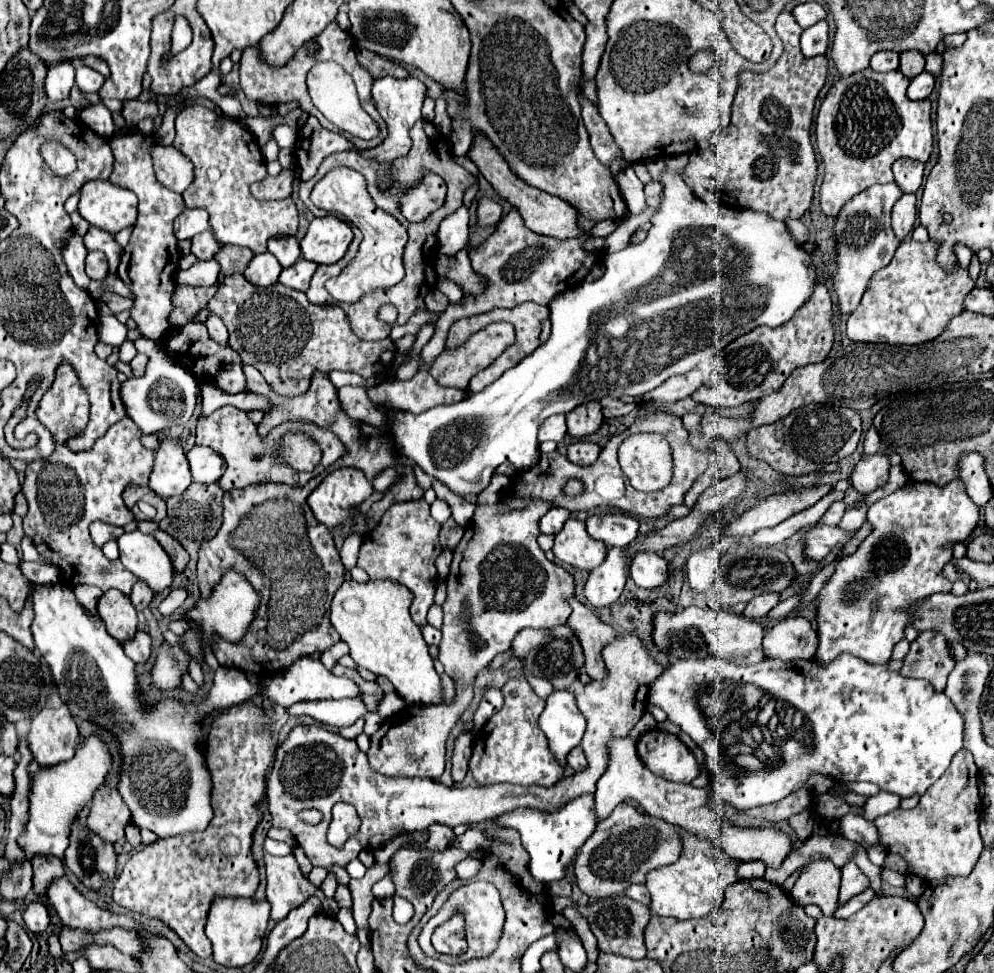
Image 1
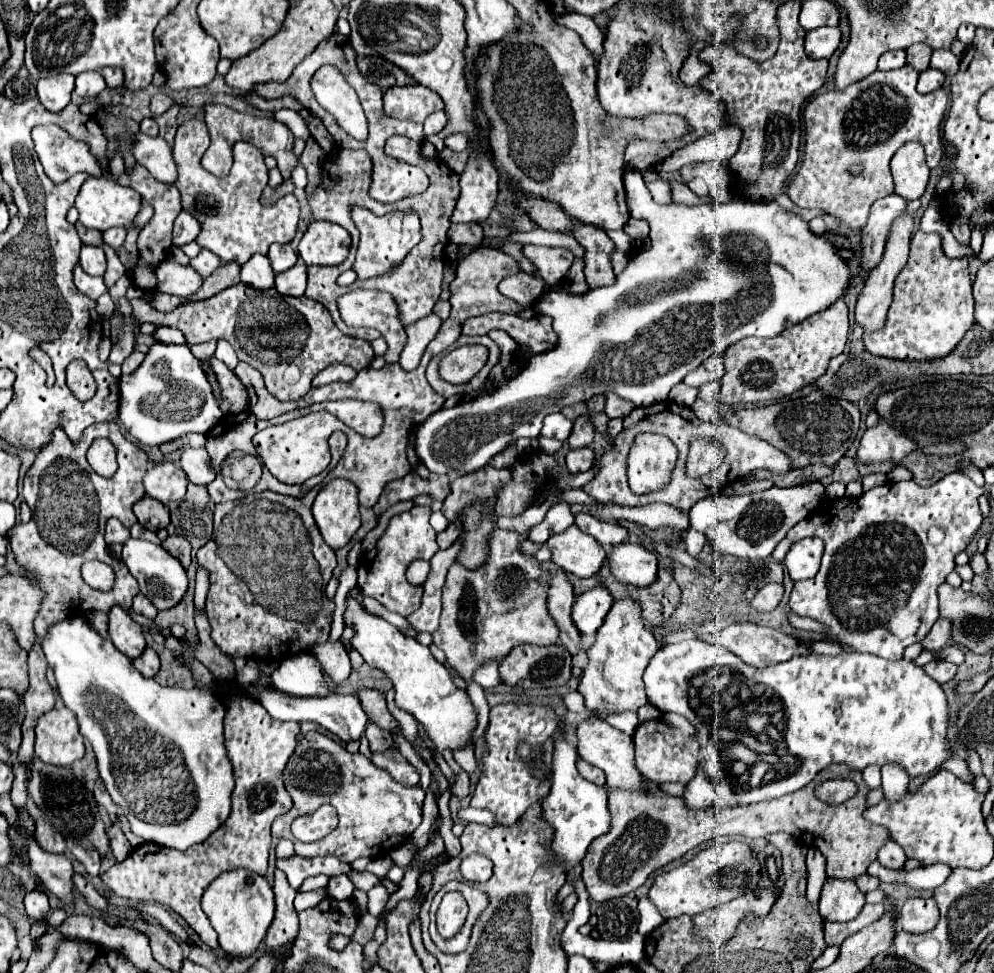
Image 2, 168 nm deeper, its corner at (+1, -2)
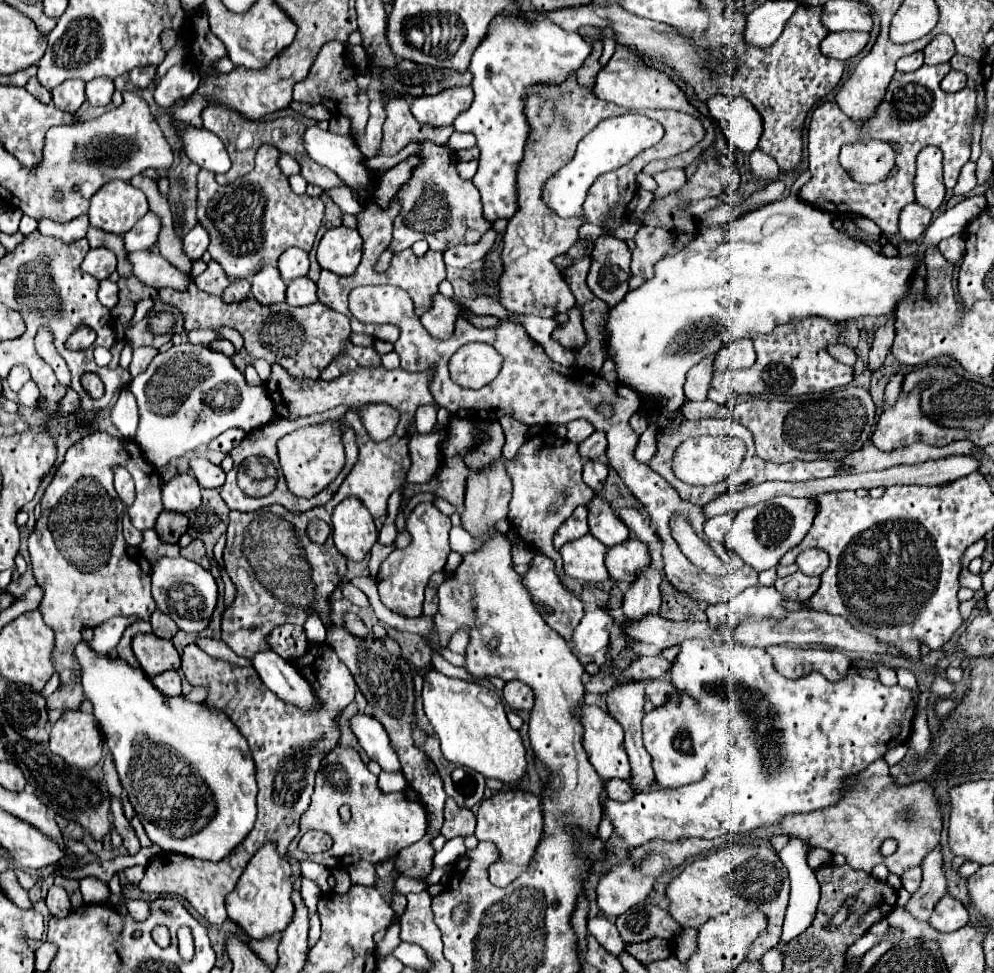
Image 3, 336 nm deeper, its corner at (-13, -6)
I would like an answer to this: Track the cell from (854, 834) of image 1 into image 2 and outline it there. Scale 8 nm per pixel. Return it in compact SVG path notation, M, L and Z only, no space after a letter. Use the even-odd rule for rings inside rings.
M888 840L880 850L878 850L878 862L882 862L886 868L902 868L906 856L904 850L894 842Z

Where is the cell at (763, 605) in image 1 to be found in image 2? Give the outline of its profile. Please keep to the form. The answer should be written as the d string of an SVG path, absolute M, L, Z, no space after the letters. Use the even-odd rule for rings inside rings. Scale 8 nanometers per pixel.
M768 584L764 588L760 588L756 592L756 596L752 598L750 606L758 612L772 612L780 600L782 600L782 594L784 594L784 586L782 584Z

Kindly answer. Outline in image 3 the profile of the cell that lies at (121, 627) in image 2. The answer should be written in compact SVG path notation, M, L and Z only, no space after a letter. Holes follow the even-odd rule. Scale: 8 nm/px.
M156 634L134 636L132 650L148 678L154 678L156 674L162 674L166 670L180 668L180 654L176 652L174 644L170 640L158 638Z

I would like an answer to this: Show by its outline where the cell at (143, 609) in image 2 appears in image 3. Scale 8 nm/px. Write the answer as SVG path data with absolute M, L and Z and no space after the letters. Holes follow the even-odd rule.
M156 610L156 612L152 614L150 624L152 624L152 632L154 632L156 636L160 636L160 638L166 638L166 640L174 638L174 634L178 632L178 626L172 622L172 618L166 616L166 614L162 614L160 610Z

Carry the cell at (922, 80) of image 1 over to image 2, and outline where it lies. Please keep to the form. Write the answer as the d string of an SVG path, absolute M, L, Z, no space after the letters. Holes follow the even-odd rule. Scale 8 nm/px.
M928 68L928 70L924 70L924 72L920 74L916 90L918 90L920 94L928 94L928 92L934 92L934 90L938 90L938 88L944 84L944 80L946 80L946 76L944 76L940 70Z

